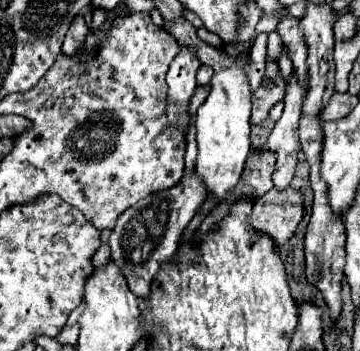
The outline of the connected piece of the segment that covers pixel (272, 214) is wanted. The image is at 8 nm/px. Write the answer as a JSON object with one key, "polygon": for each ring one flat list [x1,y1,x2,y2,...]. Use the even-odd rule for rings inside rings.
{"polygon":[[270,189,264,197,258,197,252,205,250,225,258,233,274,239,274,245,284,245,302,221,302,197,294,189,276,191]]}

